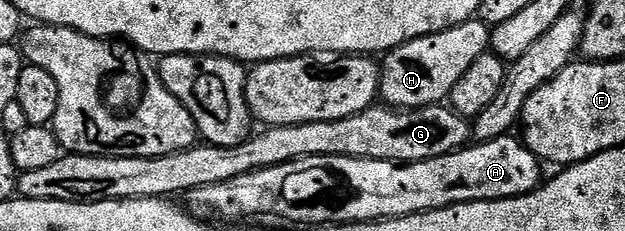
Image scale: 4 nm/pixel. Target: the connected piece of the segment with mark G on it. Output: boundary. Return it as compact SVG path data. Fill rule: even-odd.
M431 104L425 108L373 106L341 120L265 127L260 131L242 145L223 148L200 142L195 148L158 158L64 154L58 162L54 162L54 166L19 173L18 192L26 200L57 200L75 204L97 204L103 200L155 200L176 198L198 186L214 186L214 182L226 182L230 178L238 178L238 174L250 174L260 168L273 168L307 156L349 156L413 164L465 147L469 143L472 126L451 106Z

